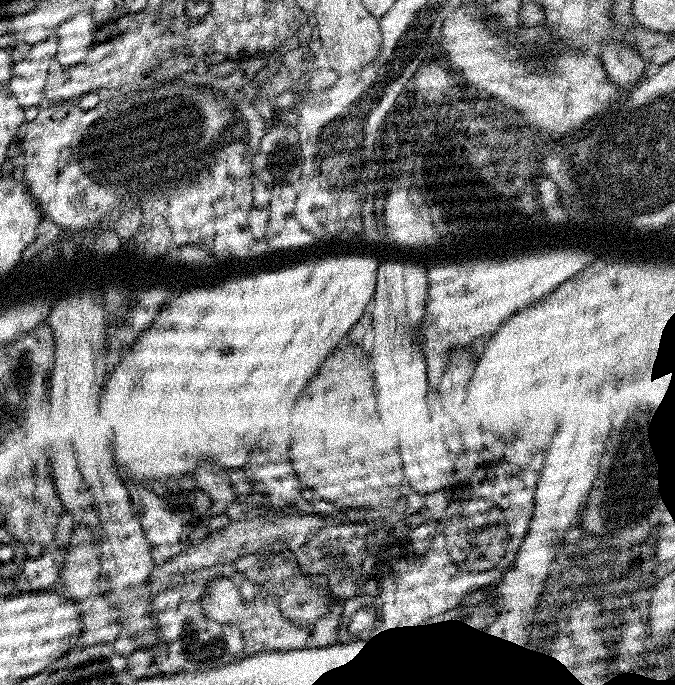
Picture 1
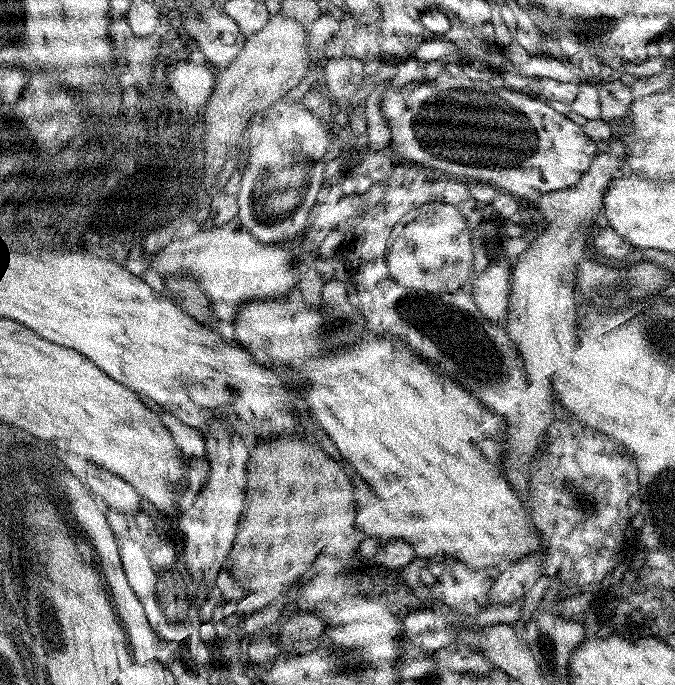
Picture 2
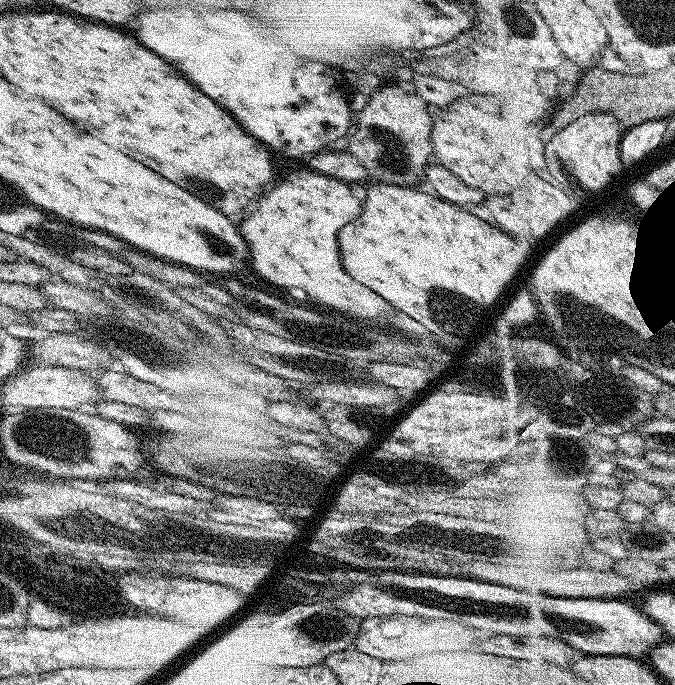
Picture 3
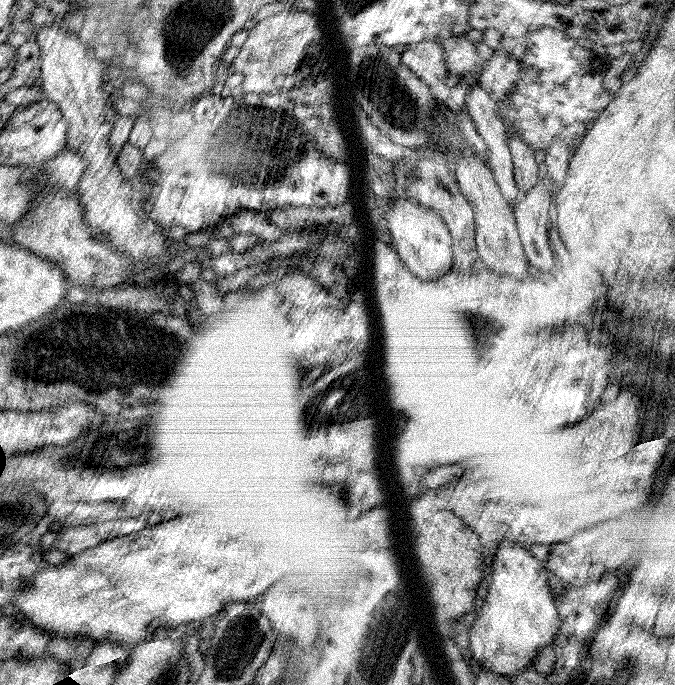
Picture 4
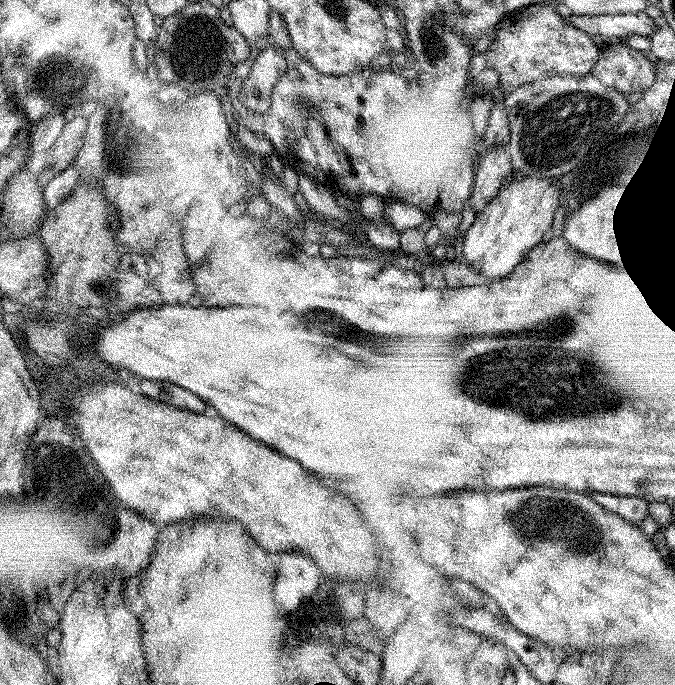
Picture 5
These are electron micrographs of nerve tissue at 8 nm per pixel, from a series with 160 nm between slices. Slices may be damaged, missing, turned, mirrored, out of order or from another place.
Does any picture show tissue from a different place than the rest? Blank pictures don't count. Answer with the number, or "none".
3

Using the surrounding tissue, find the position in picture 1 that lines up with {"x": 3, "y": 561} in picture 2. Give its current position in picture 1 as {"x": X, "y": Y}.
{"x": 660, "y": 510}

